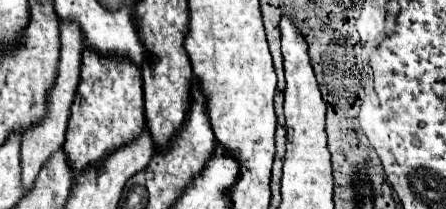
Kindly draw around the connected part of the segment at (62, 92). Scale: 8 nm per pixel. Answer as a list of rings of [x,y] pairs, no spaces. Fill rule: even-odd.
[[[61,23],[61,65],[57,67],[57,83],[53,83],[53,91],[49,91],[49,111],[37,127],[29,127],[23,135],[21,143],[21,165],[23,165],[23,187],[29,191],[33,187],[35,177],[39,175],[43,163],[63,147],[65,133],[67,133],[67,121],[71,115],[71,103],[79,85],[79,69],[81,69],[81,31],[73,27],[73,23]]]

